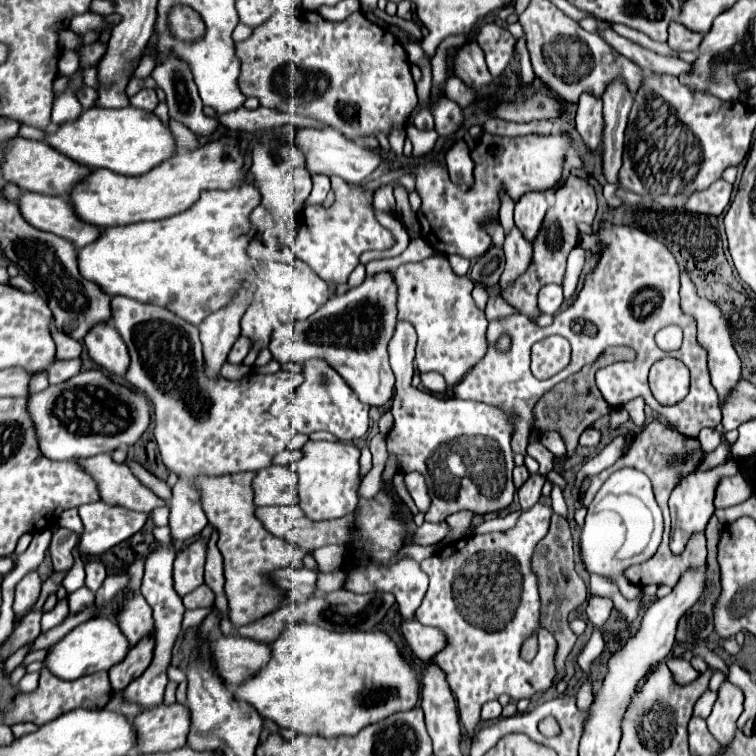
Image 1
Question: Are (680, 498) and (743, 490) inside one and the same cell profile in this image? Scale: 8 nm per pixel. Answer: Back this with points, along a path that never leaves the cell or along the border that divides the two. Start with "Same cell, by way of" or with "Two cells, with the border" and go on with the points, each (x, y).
Two cells, with the border (715, 509), (715, 491), (717, 485), (719, 484), (720, 478), (723, 478), (727, 475), (736, 475), (739, 472)

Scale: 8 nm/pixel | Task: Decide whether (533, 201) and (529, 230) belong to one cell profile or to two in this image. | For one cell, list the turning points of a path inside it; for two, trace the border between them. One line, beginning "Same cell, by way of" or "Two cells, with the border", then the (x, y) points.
Same cell, by way of (528, 216)

